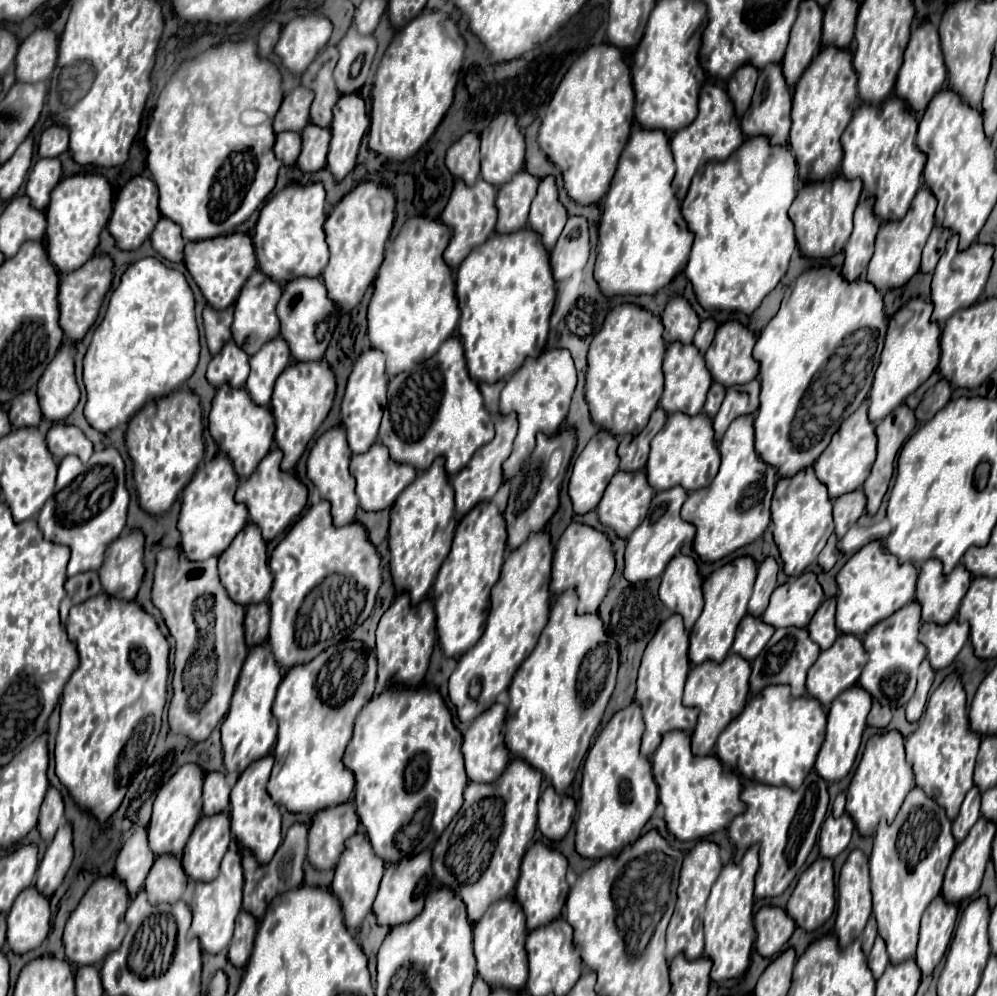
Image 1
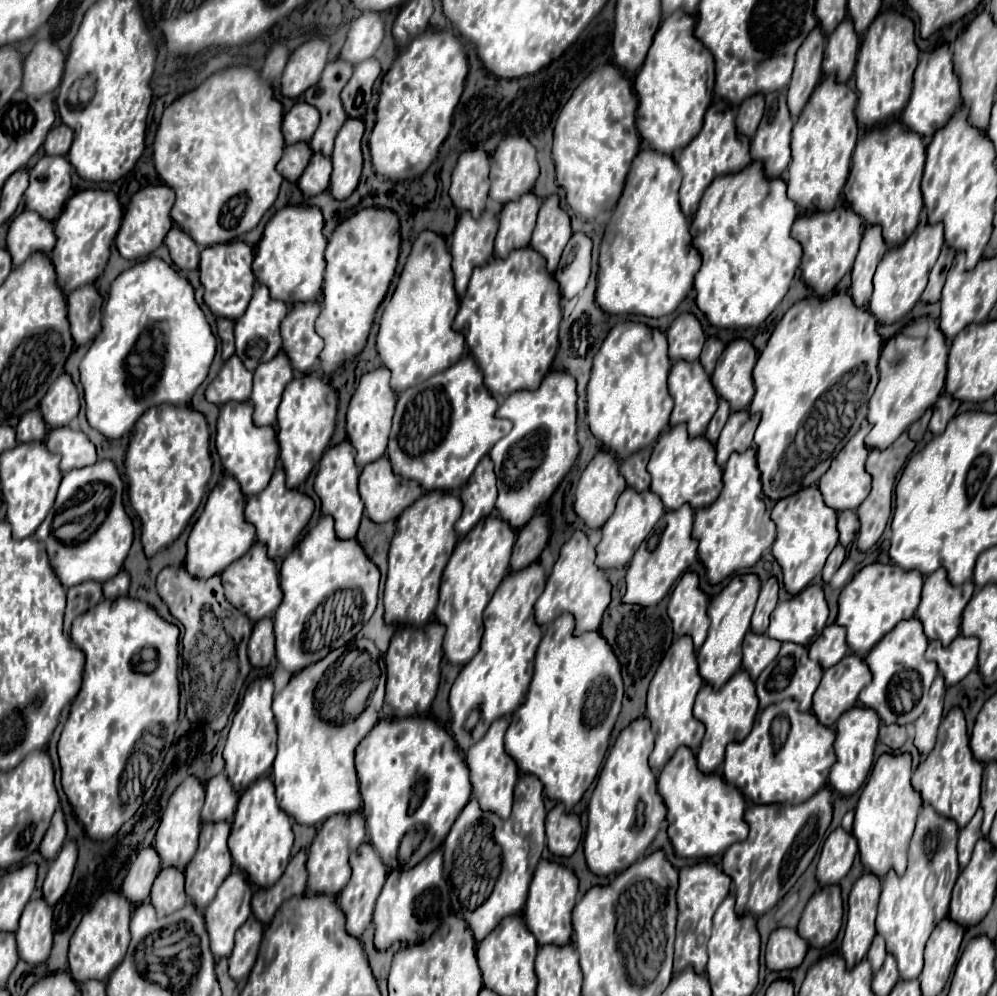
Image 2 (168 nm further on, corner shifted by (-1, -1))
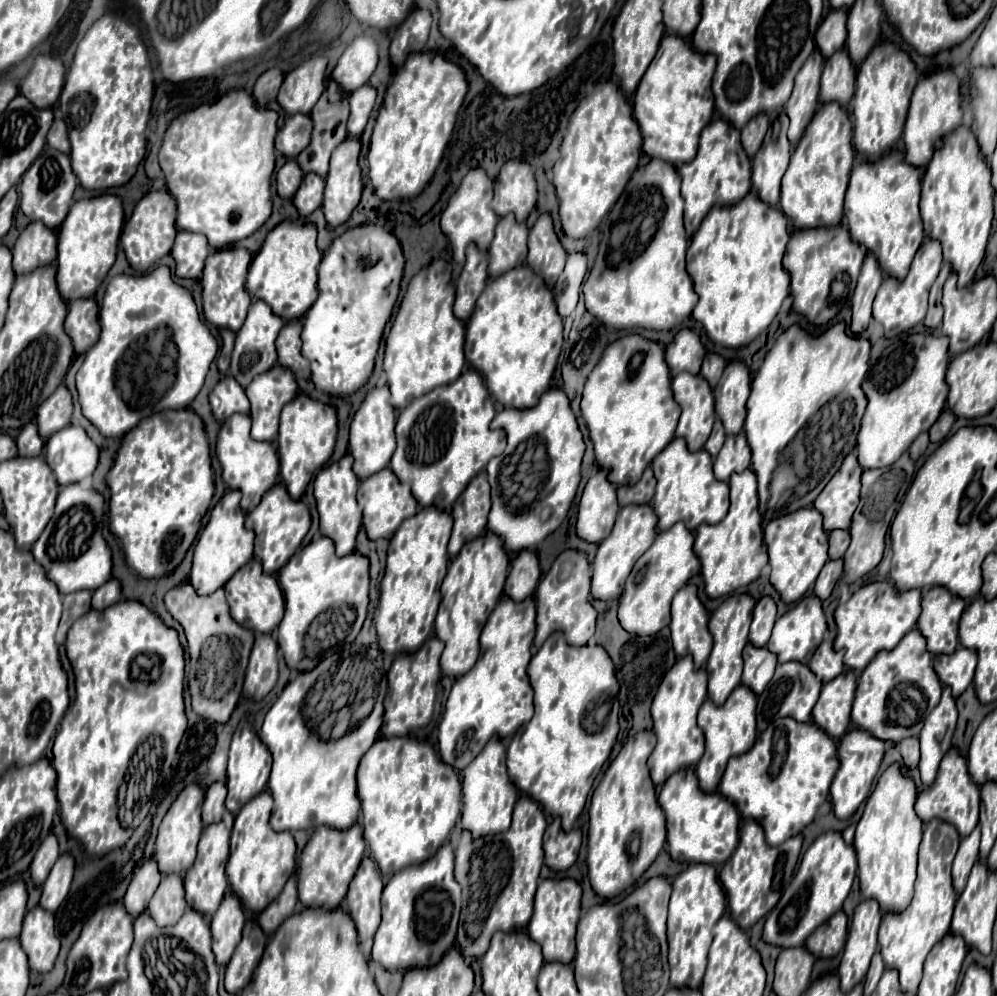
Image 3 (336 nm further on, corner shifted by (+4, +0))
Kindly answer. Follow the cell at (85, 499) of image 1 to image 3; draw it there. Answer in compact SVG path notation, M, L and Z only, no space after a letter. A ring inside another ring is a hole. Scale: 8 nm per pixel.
M82 483L66 485L58 495L52 521L42 531L42 537L32 545L32 555L64 595L80 589L94 591L110 579L112 551L102 535L102 509L104 495L100 491L82 487Z

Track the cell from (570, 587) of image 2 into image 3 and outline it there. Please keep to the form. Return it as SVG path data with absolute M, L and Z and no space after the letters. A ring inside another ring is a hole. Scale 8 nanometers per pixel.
M568 549L556 557L548 575L536 589L536 637L534 645L540 647L552 631L562 631L570 645L586 645L594 635L596 609L590 603L590 563L584 551Z

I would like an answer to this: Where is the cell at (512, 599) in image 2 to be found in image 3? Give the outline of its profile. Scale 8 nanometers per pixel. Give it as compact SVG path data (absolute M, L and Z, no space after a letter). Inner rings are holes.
M502 597L482 629L482 651L476 665L454 681L438 725L438 753L442 761L452 765L456 771L464 769L464 765L468 765L468 761L480 753L492 735L504 739L516 733L516 729L524 725L528 717L532 717L534 689L526 667L532 659L532 641L536 633L534 617L536 603L532 597L524 601ZM462 735L466 735L466 739L460 743Z

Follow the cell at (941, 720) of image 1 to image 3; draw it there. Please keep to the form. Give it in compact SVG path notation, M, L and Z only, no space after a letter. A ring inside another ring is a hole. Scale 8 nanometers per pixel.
M950 747L938 767L936 779L932 785L926 785L918 791L916 797L916 815L922 821L930 821L930 819L942 819L948 821L950 825L956 827L956 831L960 833L960 837L964 837L964 833L970 833L976 823L978 823L978 809L980 809L980 787L972 781L970 773L968 773L968 765L966 759L960 757L956 747Z

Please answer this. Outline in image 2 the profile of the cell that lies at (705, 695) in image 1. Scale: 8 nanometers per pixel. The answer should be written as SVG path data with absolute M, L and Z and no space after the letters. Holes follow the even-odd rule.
M745 670L737 672L721 690L715 690L709 684L701 688L695 700L695 708L693 708L695 718L703 722L705 726L705 738L697 752L699 770L705 770L705 774L713 774L721 766L721 762L725 760L727 744L743 742L749 736L749 730L753 728L753 722L757 716L757 708L759 708L759 698L755 694L755 684Z

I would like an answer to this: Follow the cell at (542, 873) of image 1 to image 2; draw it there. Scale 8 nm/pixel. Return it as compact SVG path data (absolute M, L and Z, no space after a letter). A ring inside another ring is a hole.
M541 860L535 870L535 876L531 880L529 898L527 898L527 906L523 912L525 924L531 930L531 934L537 938L539 946L545 946L545 944L565 946L565 944L569 944L569 940L573 936L571 912L573 912L575 904L577 904L577 876L561 864Z

